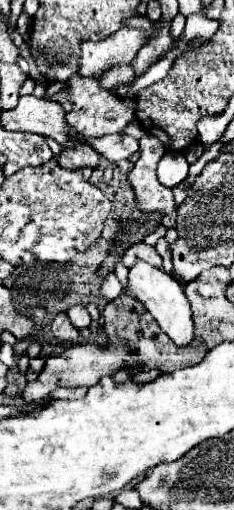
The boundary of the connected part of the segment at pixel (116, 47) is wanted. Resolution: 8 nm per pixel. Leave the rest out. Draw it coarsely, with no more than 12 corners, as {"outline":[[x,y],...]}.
{"outline":[[125,26],[105,40],[81,42],[79,74],[99,78],[131,62],[151,38]]}

